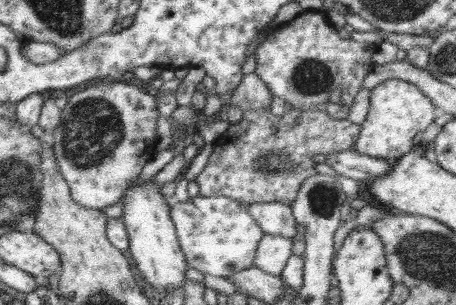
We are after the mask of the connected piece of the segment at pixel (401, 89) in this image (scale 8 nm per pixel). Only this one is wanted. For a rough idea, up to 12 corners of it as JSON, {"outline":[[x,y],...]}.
{"outline":[[413,84],[370,93],[355,150],[397,160],[439,113]]}

